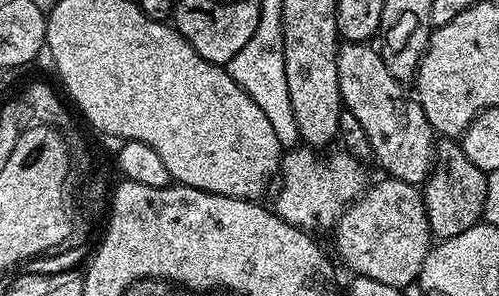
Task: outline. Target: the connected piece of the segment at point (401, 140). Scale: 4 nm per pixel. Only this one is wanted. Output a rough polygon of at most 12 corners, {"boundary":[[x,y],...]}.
{"boundary":[[369,42],[338,48],[345,110],[373,162],[425,184],[436,166],[424,109]]}

